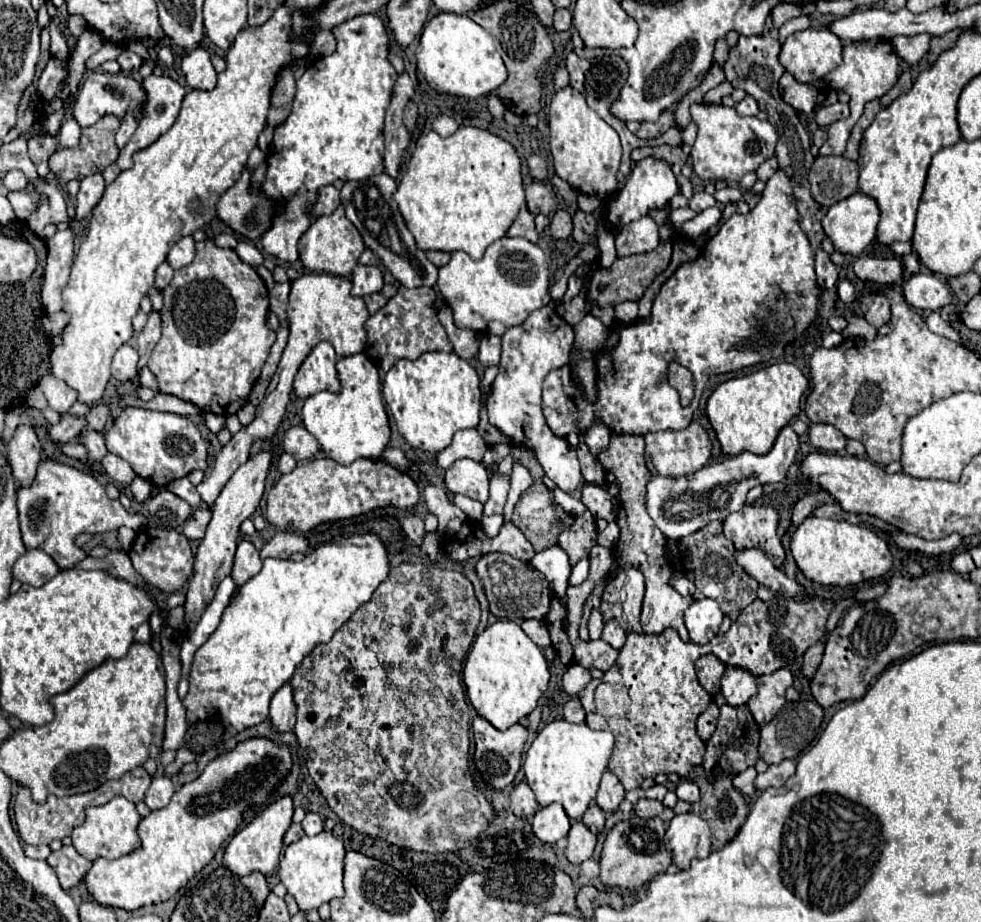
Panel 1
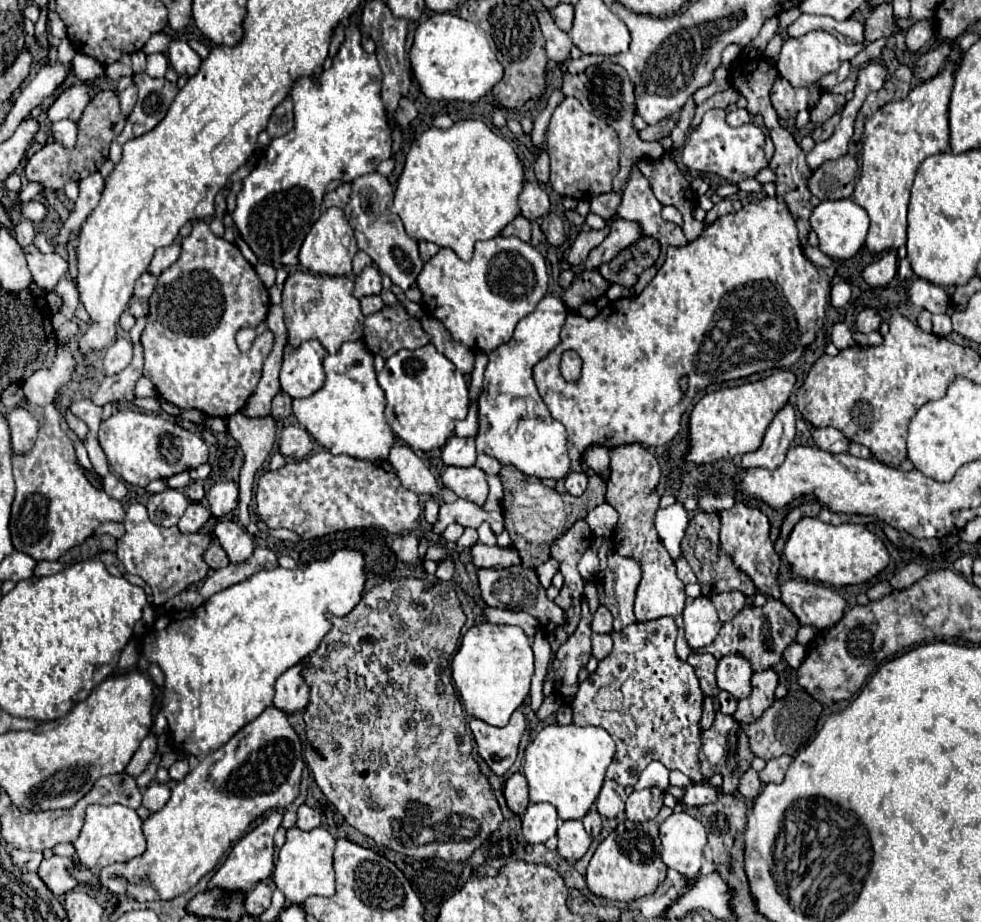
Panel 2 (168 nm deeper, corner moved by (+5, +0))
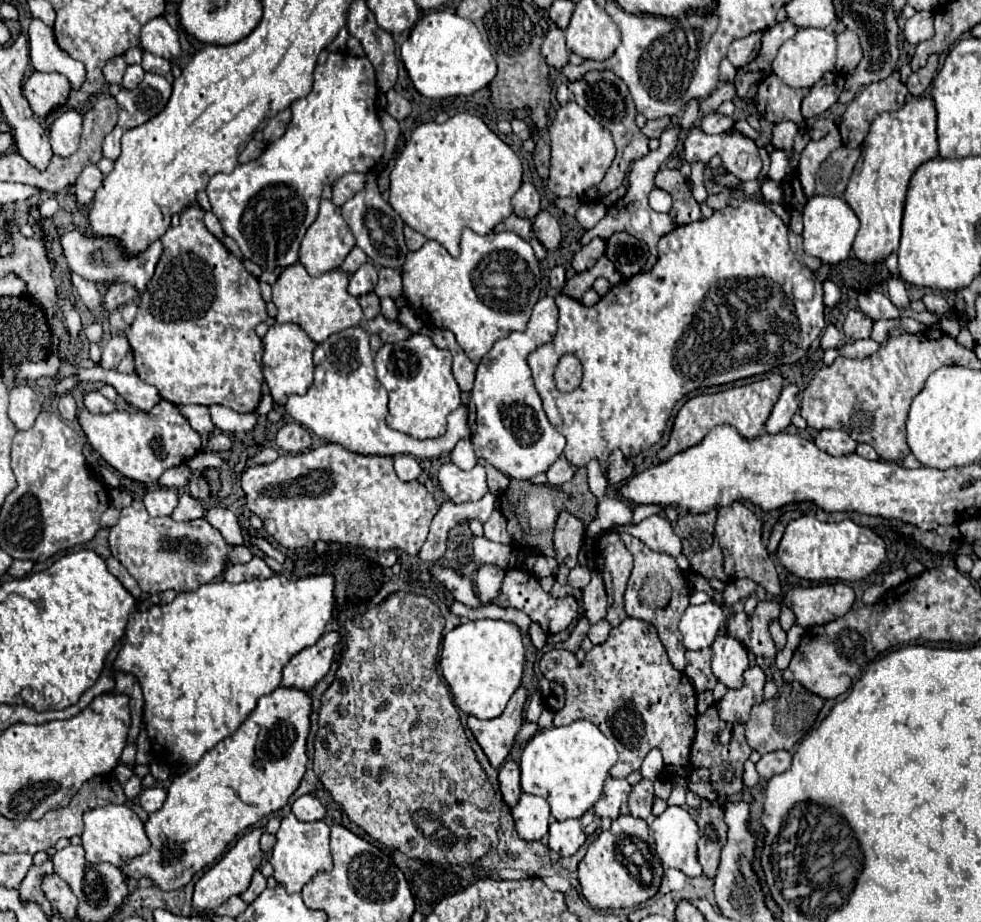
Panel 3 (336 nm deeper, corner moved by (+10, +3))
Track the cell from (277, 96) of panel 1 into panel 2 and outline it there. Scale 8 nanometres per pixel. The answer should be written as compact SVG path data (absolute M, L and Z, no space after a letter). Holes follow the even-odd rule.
M287 96L271 114L269 118L269 124L267 124L267 134L271 138L277 138L277 136L283 136L287 134L289 130L293 128L293 104L291 104L291 98Z

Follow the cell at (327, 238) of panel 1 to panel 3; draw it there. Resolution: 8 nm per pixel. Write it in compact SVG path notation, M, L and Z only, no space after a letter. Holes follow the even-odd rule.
M322 201L320 203L320 213L316 217L316 221L308 227L304 239L302 239L302 245L300 245L300 263L306 267L306 271L310 275L322 275L326 271L332 271L332 269L338 269L346 255L350 253L350 249L356 245L356 239L354 235L350 233L346 221L342 219L340 215L340 209L332 203L332 201Z

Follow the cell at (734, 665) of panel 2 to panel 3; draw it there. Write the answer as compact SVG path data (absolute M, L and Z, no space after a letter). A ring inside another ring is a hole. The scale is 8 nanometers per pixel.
M718 635L712 643L714 659L712 659L712 671L718 681L728 685L730 689L742 687L744 679L742 673L748 667L748 653L746 647L730 637L730 635Z

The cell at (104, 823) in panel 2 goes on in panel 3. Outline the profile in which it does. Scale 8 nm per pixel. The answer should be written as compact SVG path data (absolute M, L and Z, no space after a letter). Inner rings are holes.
M104 805L88 811L84 815L84 833L82 833L82 847L86 851L86 859L94 865L98 863L112 863L114 867L122 869L134 857L146 853L150 849L150 839L144 831L144 823L128 805Z

